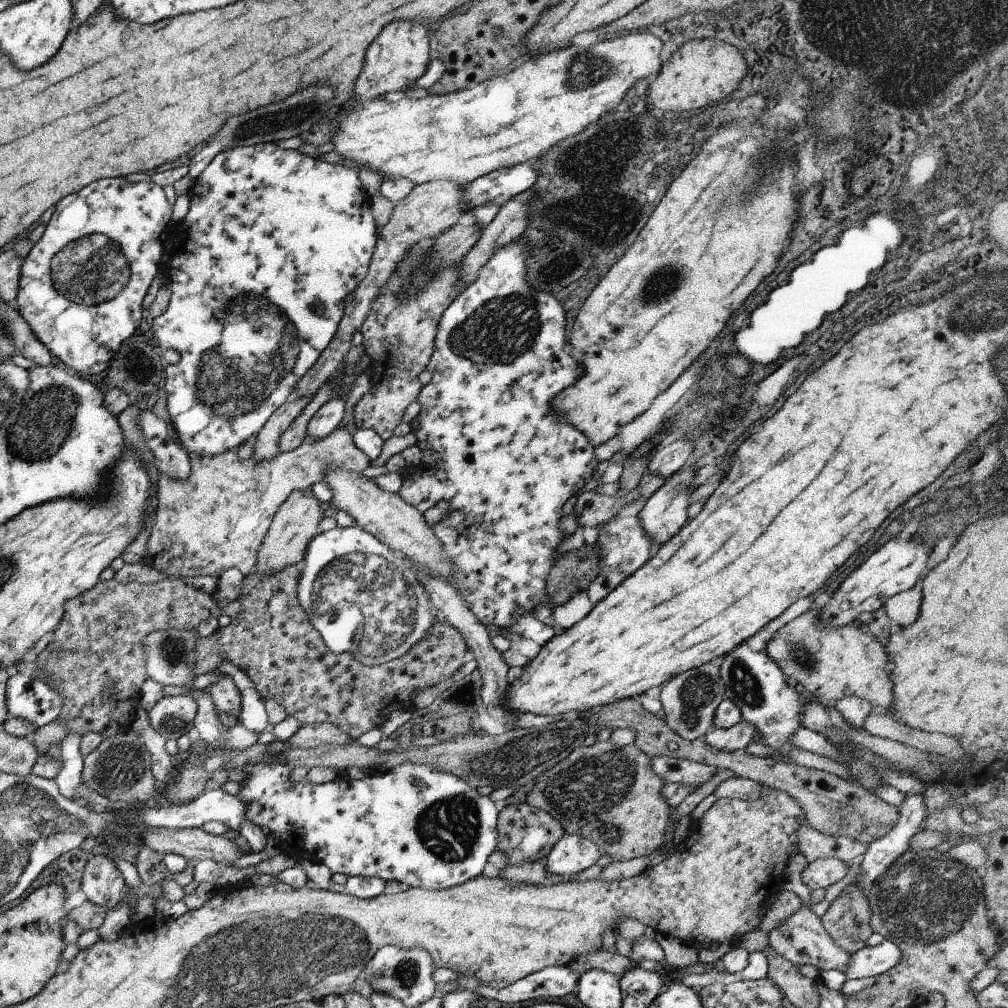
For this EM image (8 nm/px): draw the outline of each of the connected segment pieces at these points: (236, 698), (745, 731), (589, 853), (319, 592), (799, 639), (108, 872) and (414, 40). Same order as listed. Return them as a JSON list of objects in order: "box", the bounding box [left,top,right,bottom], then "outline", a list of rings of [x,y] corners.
[{"box":[207,669,241,719],"outline":[[[218,669],[211,670],[209,674],[213,674],[213,676],[217,674],[217,682],[207,688],[213,706],[221,714],[234,716],[237,719],[237,716],[239,716],[241,696],[239,696],[239,691],[235,684],[233,684],[231,676],[222,673]]]},{"box":[703,720,757,752],"outline":[[[740,720],[737,724],[723,730],[711,727],[705,732],[703,742],[705,748],[729,752],[746,747],[755,732],[757,730],[753,728],[753,724],[745,724],[745,720]]]},{"box":[544,833,600,878],"outline":[[[564,833],[551,846],[549,854],[545,857],[544,869],[551,874],[566,878],[595,864],[600,855],[593,841],[579,835]]]},{"box":[297,525,435,664],"outline":[[[357,525],[315,534],[302,559],[297,602],[331,652],[353,652],[363,664],[381,664],[405,654],[435,624],[429,597],[409,561]]]},{"box":[765,609,893,716],"outline":[[[812,609],[801,616],[789,619],[775,632],[775,636],[765,644],[765,653],[780,668],[785,678],[793,678],[798,684],[798,689],[805,696],[812,696],[817,701],[833,704],[845,696],[854,696],[867,700],[871,704],[874,713],[883,716],[892,716],[893,694],[891,692],[891,680],[889,680],[890,664],[885,655],[885,649],[866,629],[863,622],[845,624],[839,628],[829,628],[821,624],[819,612]]]},{"box":[80,851,124,910],"outline":[[[103,851],[89,855],[80,878],[80,889],[91,904],[111,910],[121,901],[124,884],[121,872]]]},{"box":[353,20,431,100],"outline":[[[409,20],[389,22],[365,52],[363,66],[353,84],[354,100],[381,99],[389,92],[404,92],[405,88],[414,84],[425,72],[431,58],[430,31],[431,28],[423,28]]]}]

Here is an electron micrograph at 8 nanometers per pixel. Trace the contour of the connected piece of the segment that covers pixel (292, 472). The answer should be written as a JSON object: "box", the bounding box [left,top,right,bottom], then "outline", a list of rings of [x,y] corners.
{"box":[145,426,369,576],"outline":[[[352,426],[337,427],[327,436],[313,442],[304,440],[297,448],[279,453],[269,462],[253,462],[251,458],[239,460],[234,450],[217,456],[188,454],[191,476],[187,480],[173,480],[158,474],[156,506],[153,524],[149,529],[145,561],[165,576],[217,576],[229,568],[237,568],[242,575],[251,572],[255,565],[257,550],[277,508],[294,490],[305,491],[311,484],[321,482],[325,472],[343,468],[360,473],[369,465],[369,458],[352,441]]]}

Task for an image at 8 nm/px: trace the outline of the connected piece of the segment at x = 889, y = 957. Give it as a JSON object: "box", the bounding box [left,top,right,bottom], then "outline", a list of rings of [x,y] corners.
{"box":[844,940,900,979],"outline":[[[883,940],[876,946],[867,945],[851,953],[844,975],[846,979],[872,977],[887,972],[893,964],[899,963],[900,960],[899,948],[892,942]]]}

